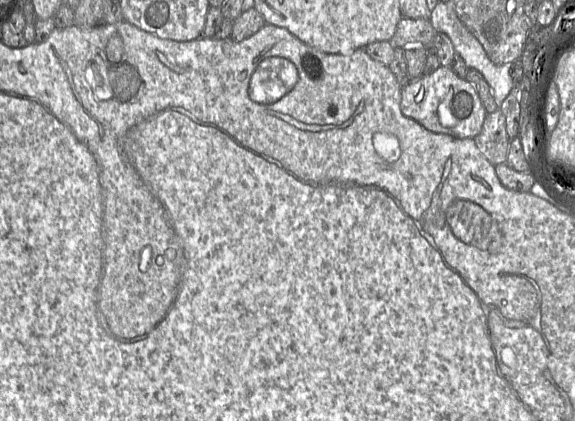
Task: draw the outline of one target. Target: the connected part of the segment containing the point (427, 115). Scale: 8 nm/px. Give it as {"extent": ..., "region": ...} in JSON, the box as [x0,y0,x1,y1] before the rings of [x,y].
{"extent":[401,66,487,138],"region":[[[440,66],[431,74],[412,79],[401,91],[401,112],[425,129],[456,138],[475,138],[487,116],[474,85],[459,77],[450,66]]]}

